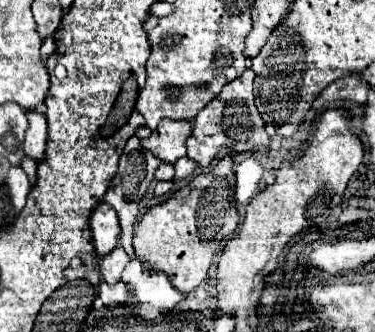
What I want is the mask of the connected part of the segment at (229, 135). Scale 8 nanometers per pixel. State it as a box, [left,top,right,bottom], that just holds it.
[188,70,270,166]

